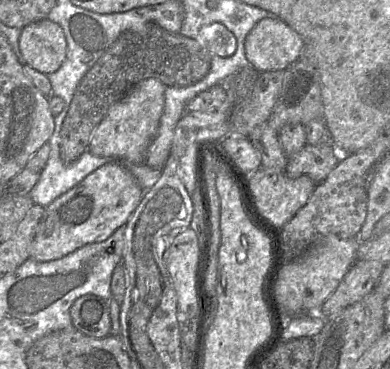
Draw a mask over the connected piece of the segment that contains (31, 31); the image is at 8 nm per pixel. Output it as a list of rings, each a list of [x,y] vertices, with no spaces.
[[[46,18],[21,29],[19,49],[26,64],[48,75],[65,61],[67,42],[63,29]]]

